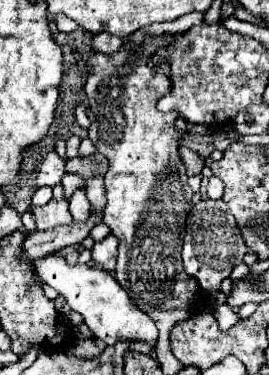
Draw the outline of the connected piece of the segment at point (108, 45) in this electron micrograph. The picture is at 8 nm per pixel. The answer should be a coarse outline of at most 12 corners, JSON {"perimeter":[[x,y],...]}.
{"perimeter":[[97,34],[93,48],[97,52],[113,54],[123,40],[111,34]]}

